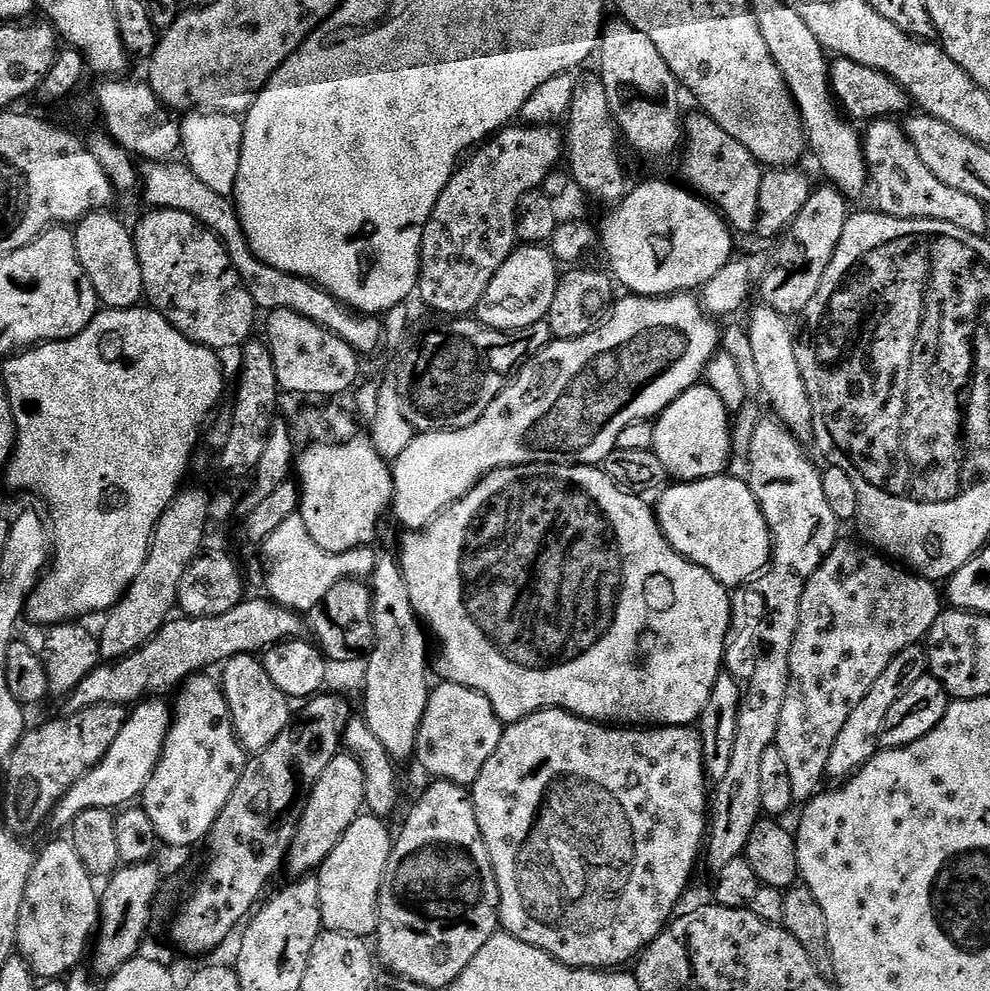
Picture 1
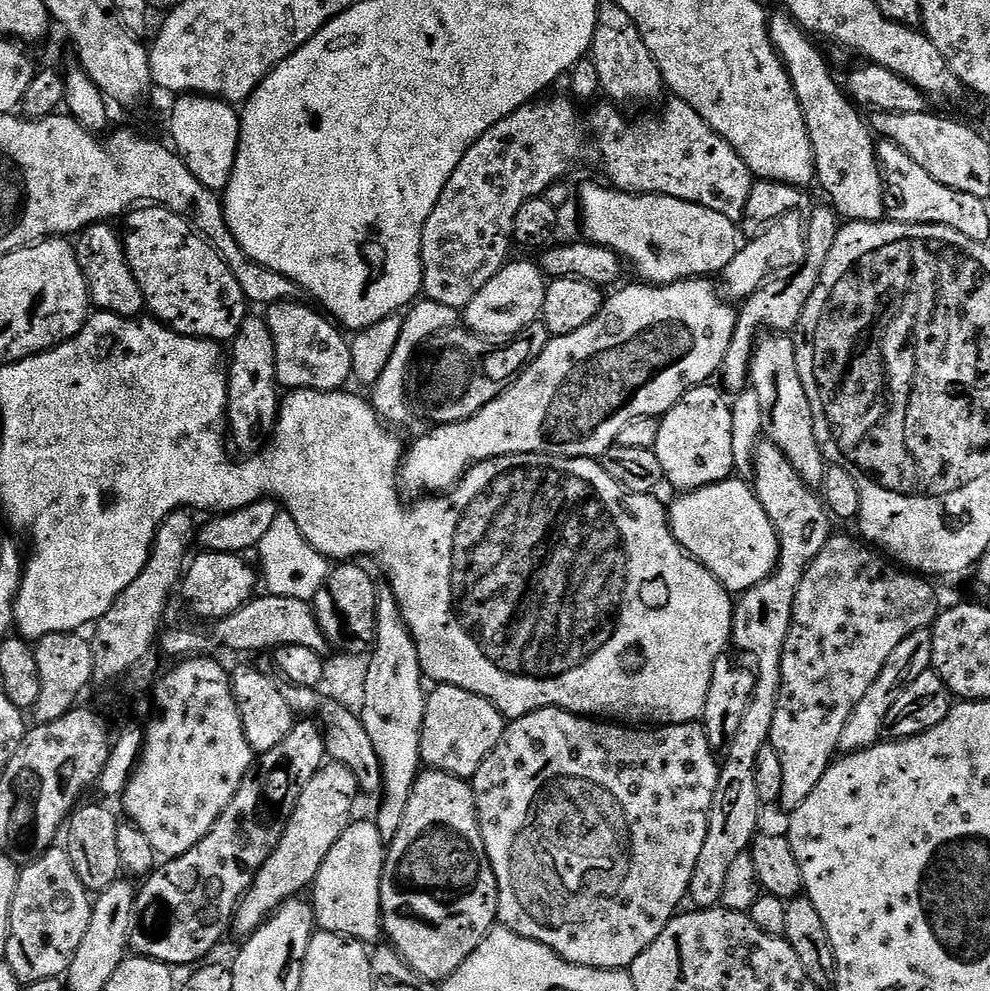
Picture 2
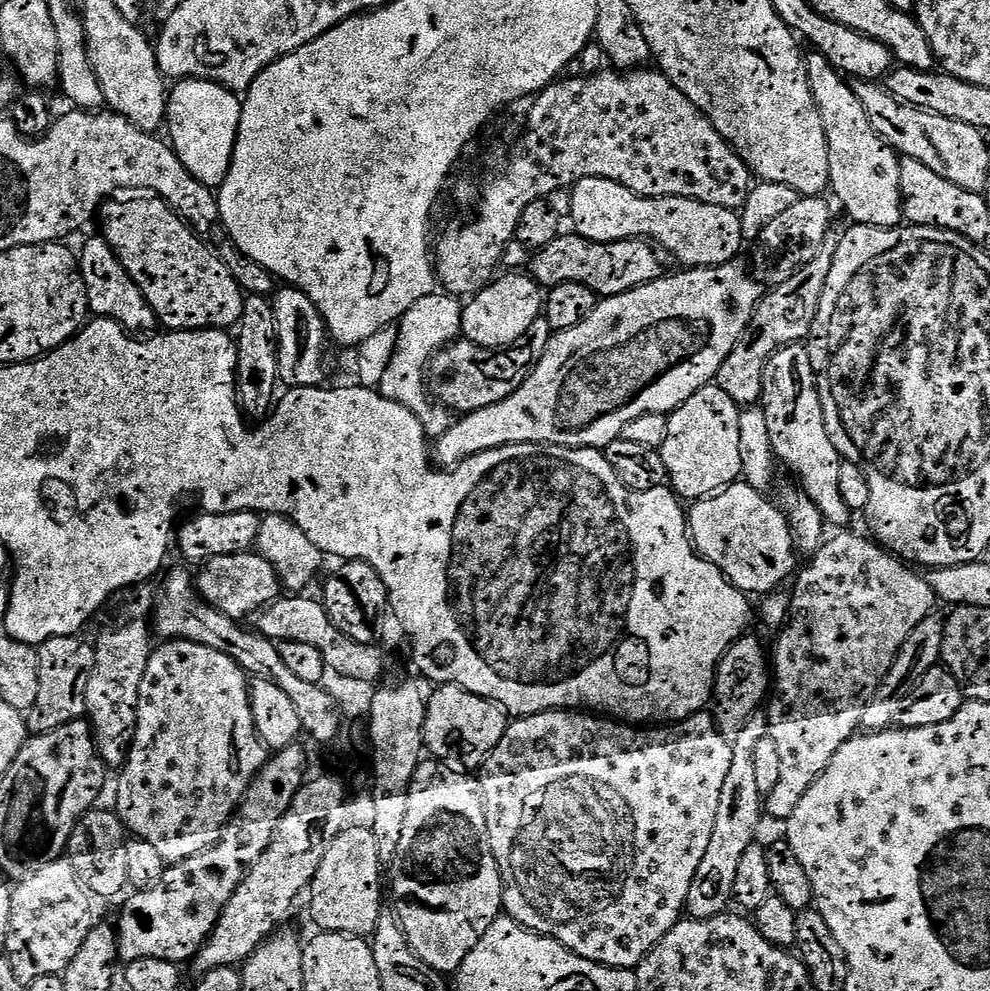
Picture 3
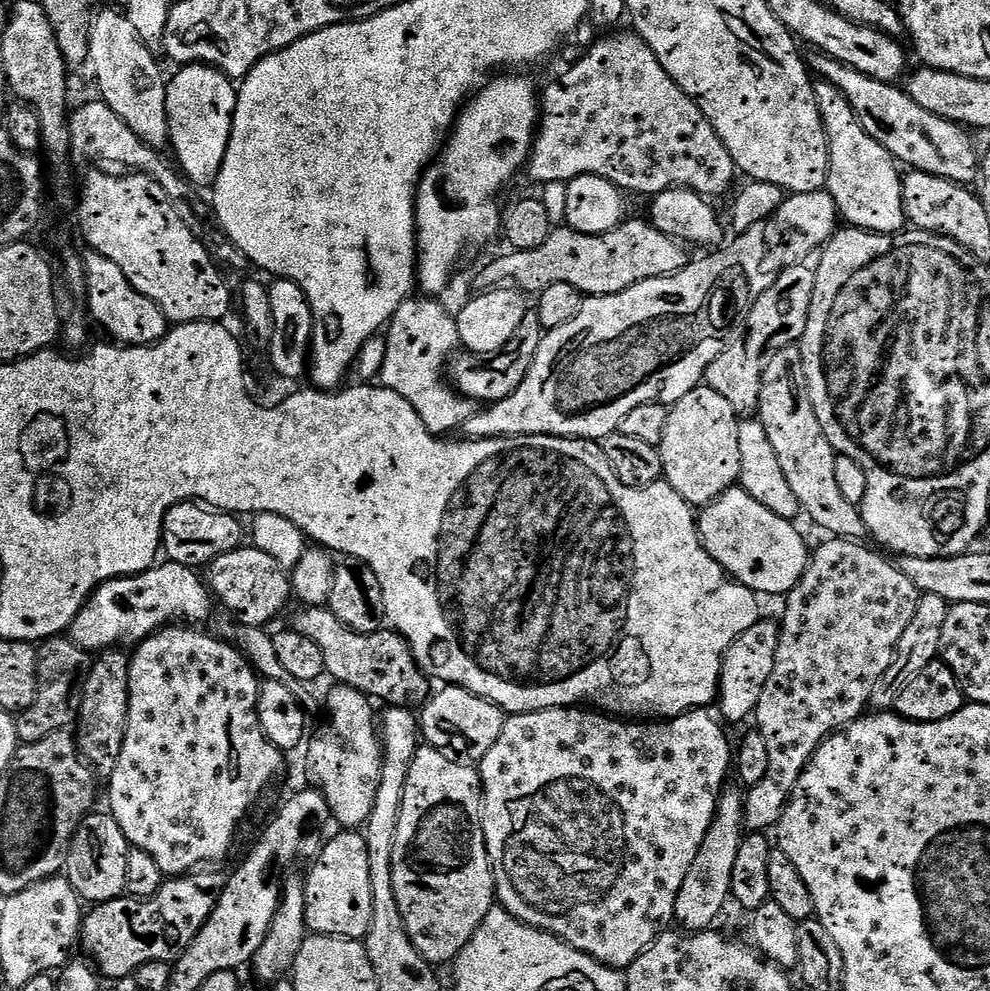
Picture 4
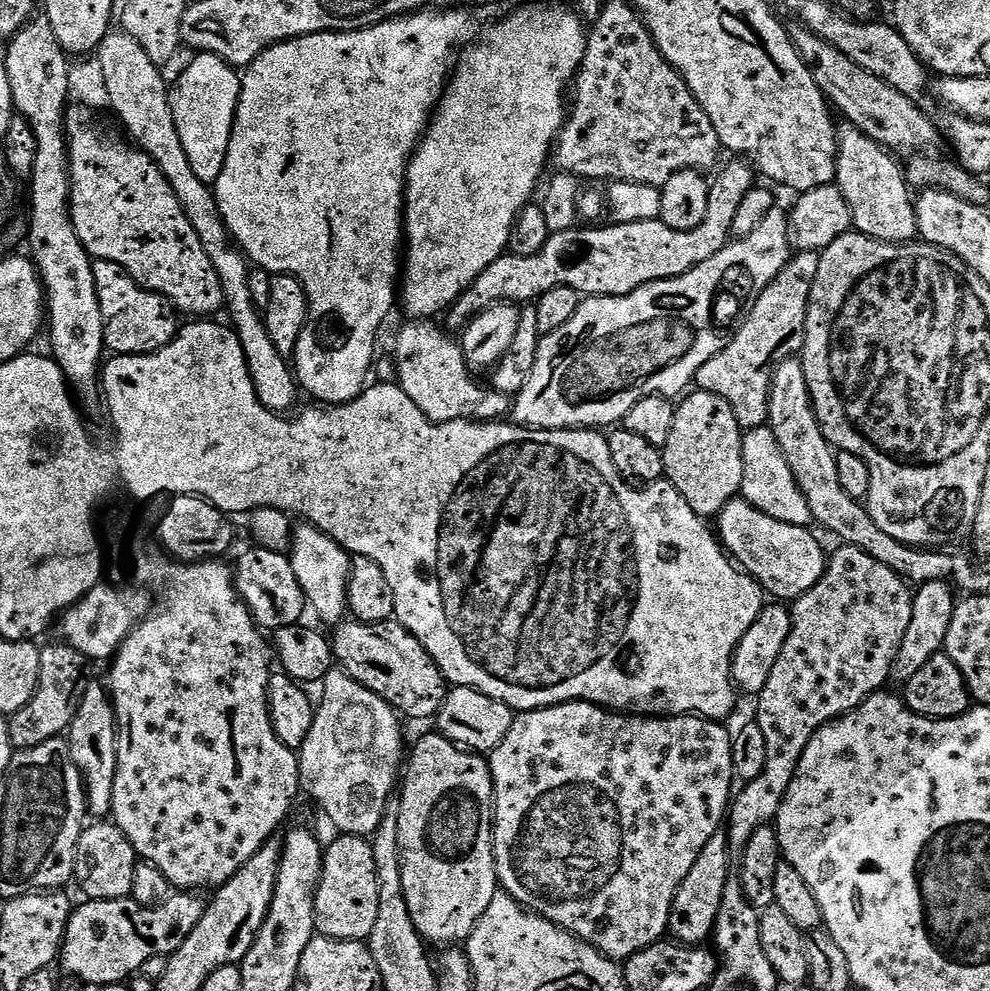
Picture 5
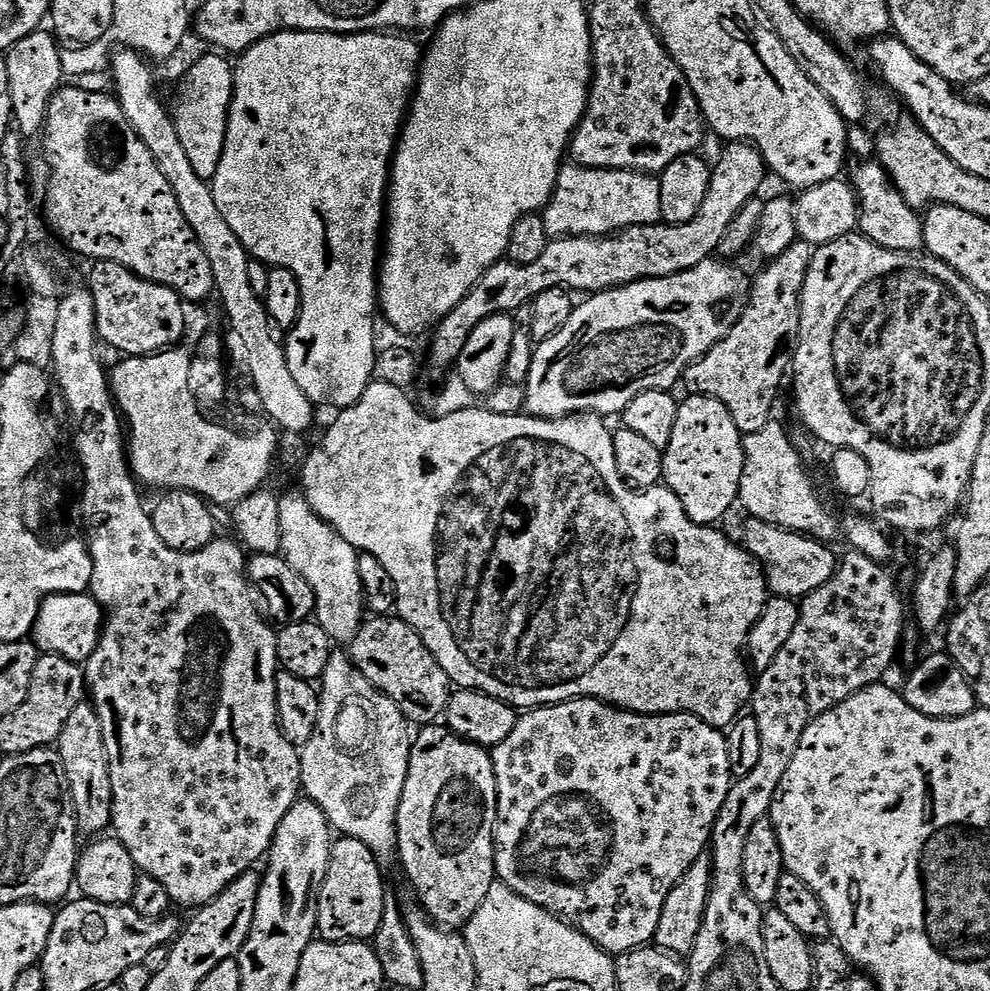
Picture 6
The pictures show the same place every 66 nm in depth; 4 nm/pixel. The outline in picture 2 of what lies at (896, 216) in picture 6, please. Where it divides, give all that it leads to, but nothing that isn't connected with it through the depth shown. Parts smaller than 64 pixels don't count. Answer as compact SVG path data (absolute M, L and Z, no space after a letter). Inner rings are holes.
M781 14L773 15L768 25L768 32L772 36L772 44L776 48L780 60L787 67L788 77L796 91L798 102L804 111L804 121L810 134L812 149L816 155L816 180L824 187L824 192L829 196L831 207L845 221L861 220L874 222L885 219L884 210L884 173L880 170L880 162L876 159L877 141L867 119L863 120L861 109L850 99L843 87L836 85L824 56L812 45L813 37L805 32L791 16Z

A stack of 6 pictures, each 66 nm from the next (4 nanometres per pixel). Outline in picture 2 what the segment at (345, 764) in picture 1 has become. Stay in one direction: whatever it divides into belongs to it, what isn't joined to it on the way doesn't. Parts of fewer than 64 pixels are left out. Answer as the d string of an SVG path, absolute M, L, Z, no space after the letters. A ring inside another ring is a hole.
M335 762L325 763L314 774L314 778L306 782L280 835L278 846L268 855L236 908L234 932L240 938L257 932L288 900L299 897L303 888L304 891L311 889L318 870L322 870L322 862L326 862L326 854L330 854L334 842L338 842L353 819L352 795L357 795L357 792L354 774L346 766Z

